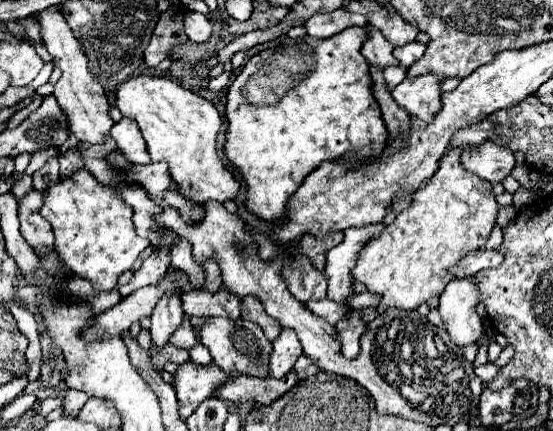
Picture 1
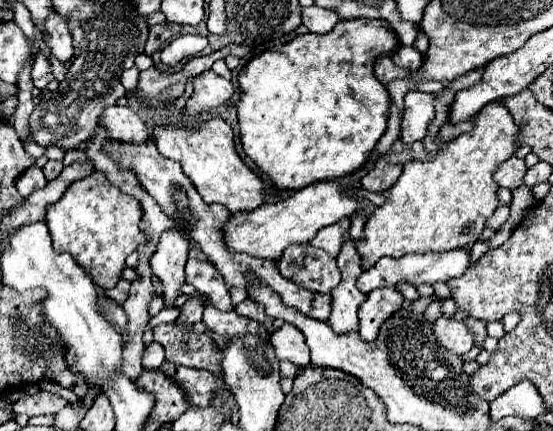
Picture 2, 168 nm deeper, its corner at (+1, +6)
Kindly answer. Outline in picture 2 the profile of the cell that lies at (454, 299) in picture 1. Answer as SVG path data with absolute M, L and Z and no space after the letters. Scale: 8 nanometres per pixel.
M440 316L432 324L432 332L436 336L436 342L442 348L446 348L446 350L450 350L452 354L458 354L458 356L466 354L474 346L474 336L462 320Z

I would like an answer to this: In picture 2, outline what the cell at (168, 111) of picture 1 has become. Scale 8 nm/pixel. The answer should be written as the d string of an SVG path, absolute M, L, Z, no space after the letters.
M212 118L200 128L178 128L160 124L154 128L154 140L166 158L180 162L184 174L192 180L206 204L224 204L230 212L252 212L264 204L264 182L240 160L232 128L220 118Z

